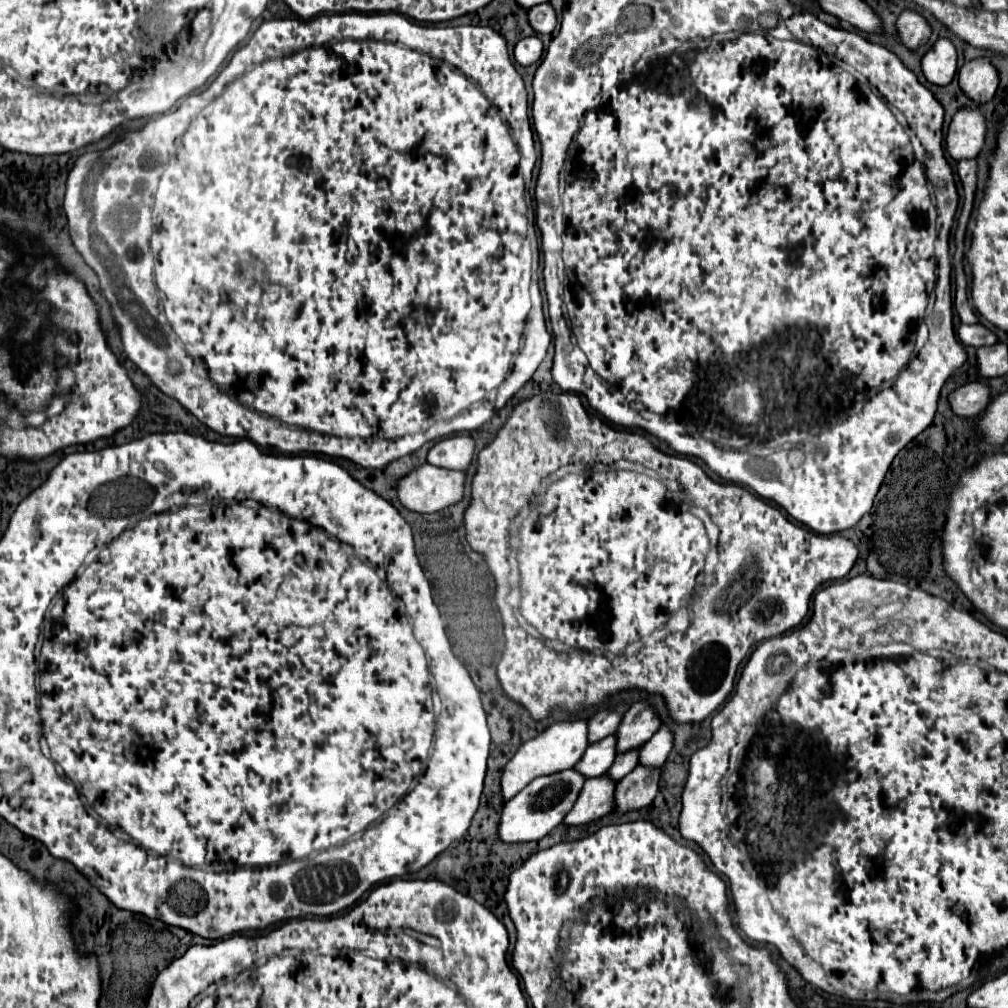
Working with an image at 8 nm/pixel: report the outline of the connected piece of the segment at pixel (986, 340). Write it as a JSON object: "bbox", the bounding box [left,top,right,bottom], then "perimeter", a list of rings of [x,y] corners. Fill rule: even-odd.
{"bbox":[957,324,997,348],"perimeter":[[[961,324],[957,328],[957,336],[965,346],[973,346],[973,348],[981,348],[981,346],[993,346],[997,342],[995,334],[989,332],[985,326],[981,324]]]}

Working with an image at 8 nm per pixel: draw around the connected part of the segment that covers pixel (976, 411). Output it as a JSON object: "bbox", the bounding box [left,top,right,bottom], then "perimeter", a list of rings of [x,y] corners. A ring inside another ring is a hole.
{"bbox":[947,382,989,418],"perimeter":[[[971,382],[971,384],[965,384],[957,390],[953,390],[947,400],[949,400],[949,406],[951,406],[951,412],[955,416],[961,416],[961,418],[973,418],[973,416],[979,416],[987,402],[989,402],[989,388],[981,382]]]}

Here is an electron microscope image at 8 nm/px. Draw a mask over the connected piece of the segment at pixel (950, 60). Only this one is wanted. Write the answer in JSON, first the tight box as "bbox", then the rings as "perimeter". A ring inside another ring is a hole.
{"bbox":[921,38,957,86],"perimeter":[[[939,38],[921,60],[921,70],[927,82],[947,86],[957,72],[957,52],[949,38]]]}

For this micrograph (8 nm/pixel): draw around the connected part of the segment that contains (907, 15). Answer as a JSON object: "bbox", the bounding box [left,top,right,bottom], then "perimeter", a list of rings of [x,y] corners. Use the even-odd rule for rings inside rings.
{"bbox":[897,10,931,50],"perimeter":[[[905,10],[897,18],[897,36],[901,44],[909,50],[917,50],[923,46],[931,36],[931,26],[925,22],[923,16],[919,16],[913,10]]]}

